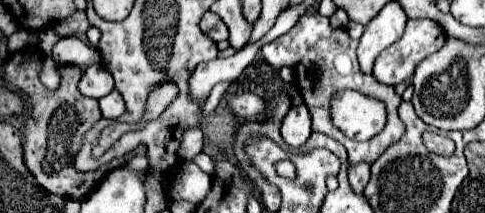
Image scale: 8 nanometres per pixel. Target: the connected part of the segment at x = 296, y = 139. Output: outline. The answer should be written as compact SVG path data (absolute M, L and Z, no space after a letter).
M304 103L292 105L292 109L288 111L288 115L282 121L280 131L282 131L284 141L292 147L300 147L306 143L312 129L310 129L310 113L308 113Z

